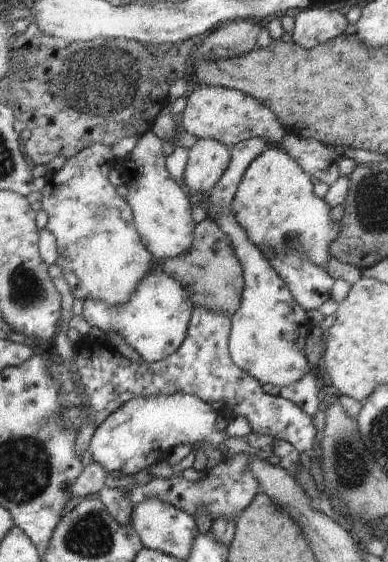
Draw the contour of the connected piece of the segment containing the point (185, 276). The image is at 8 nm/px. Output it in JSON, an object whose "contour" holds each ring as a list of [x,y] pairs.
{"contour":[[[209,217],[195,225],[192,245],[186,253],[165,259],[163,272],[179,281],[189,293],[195,307],[203,307],[215,313],[221,312],[229,318],[240,307],[244,289],[244,274],[240,260],[237,258],[232,240]]]}

